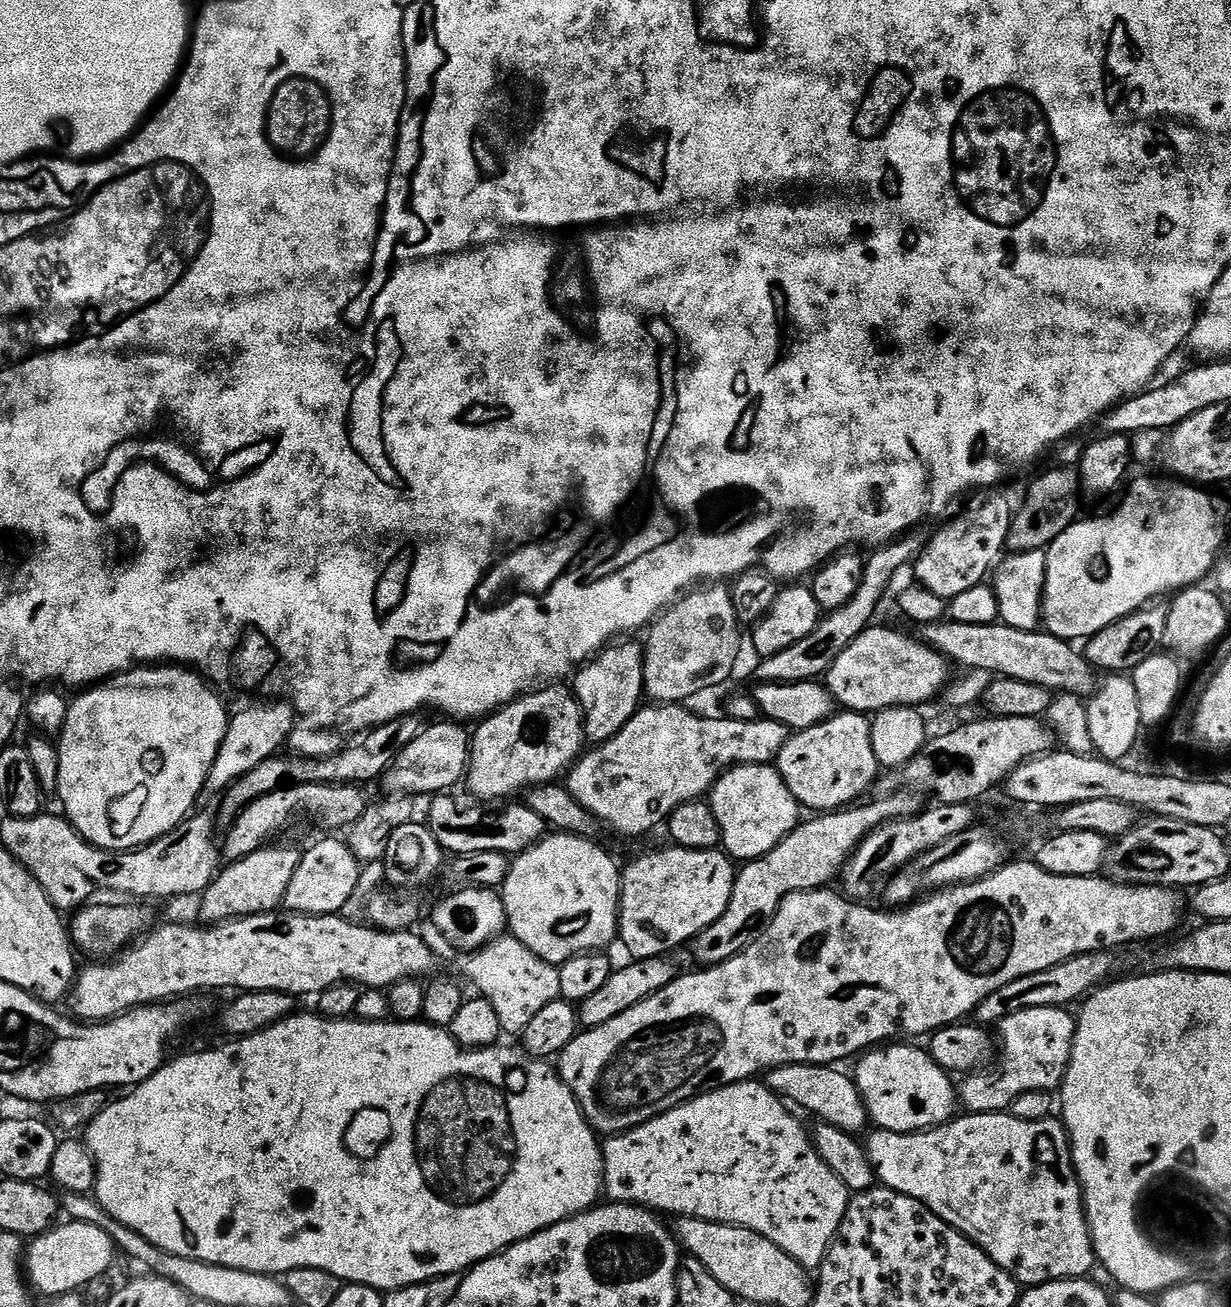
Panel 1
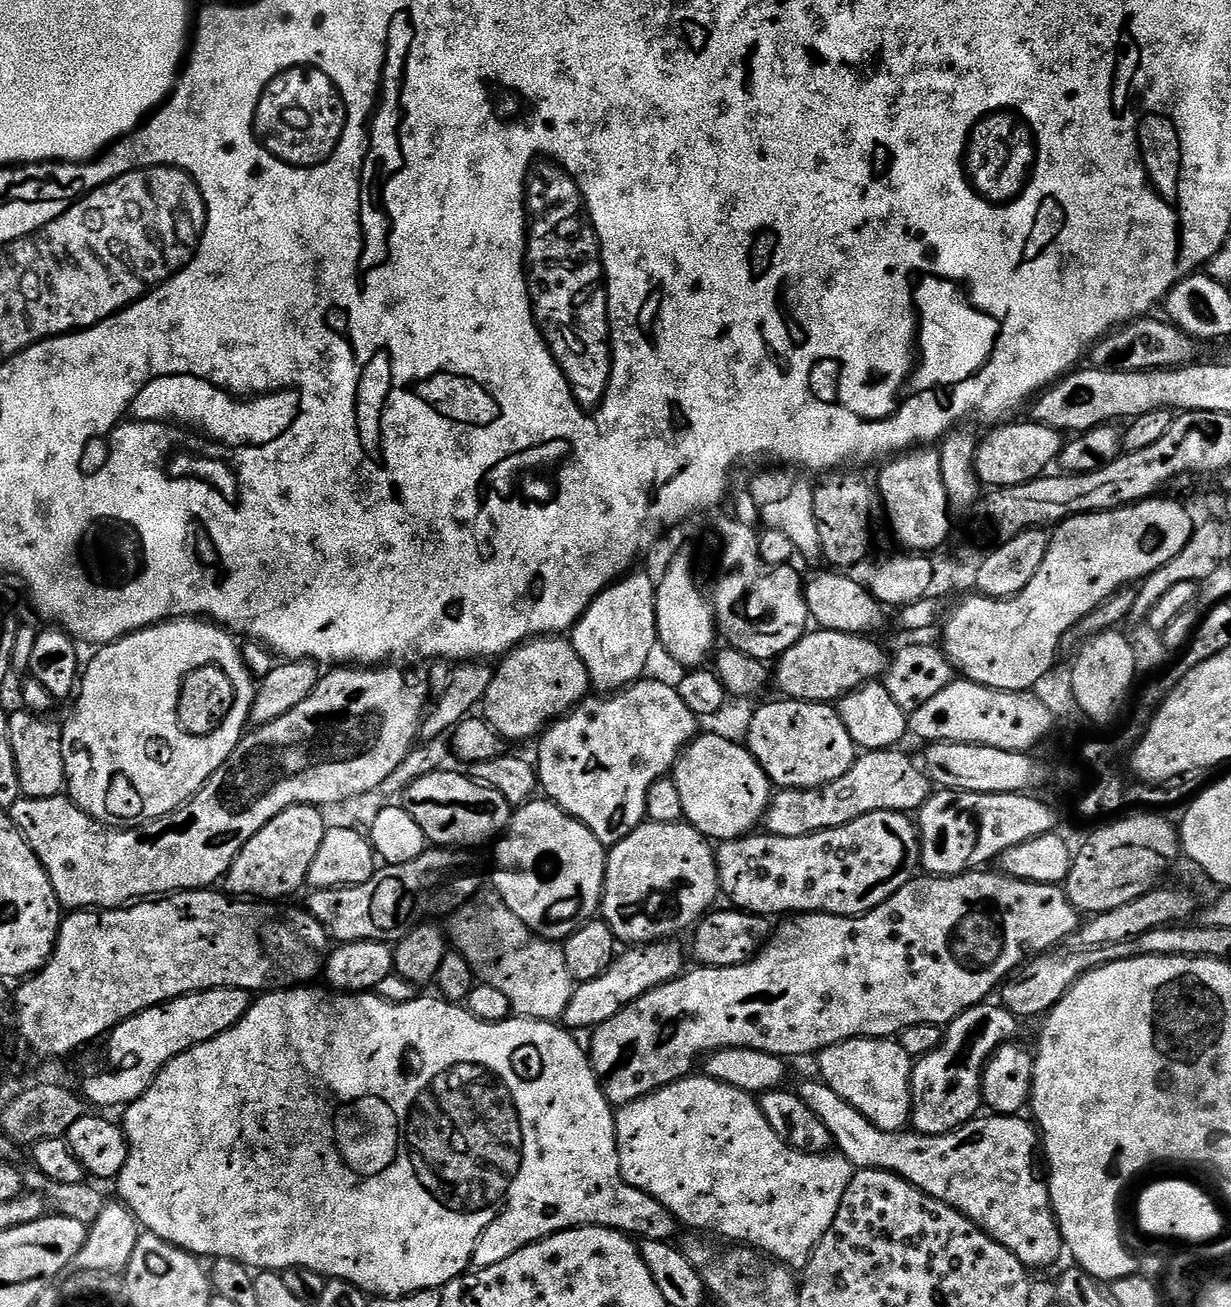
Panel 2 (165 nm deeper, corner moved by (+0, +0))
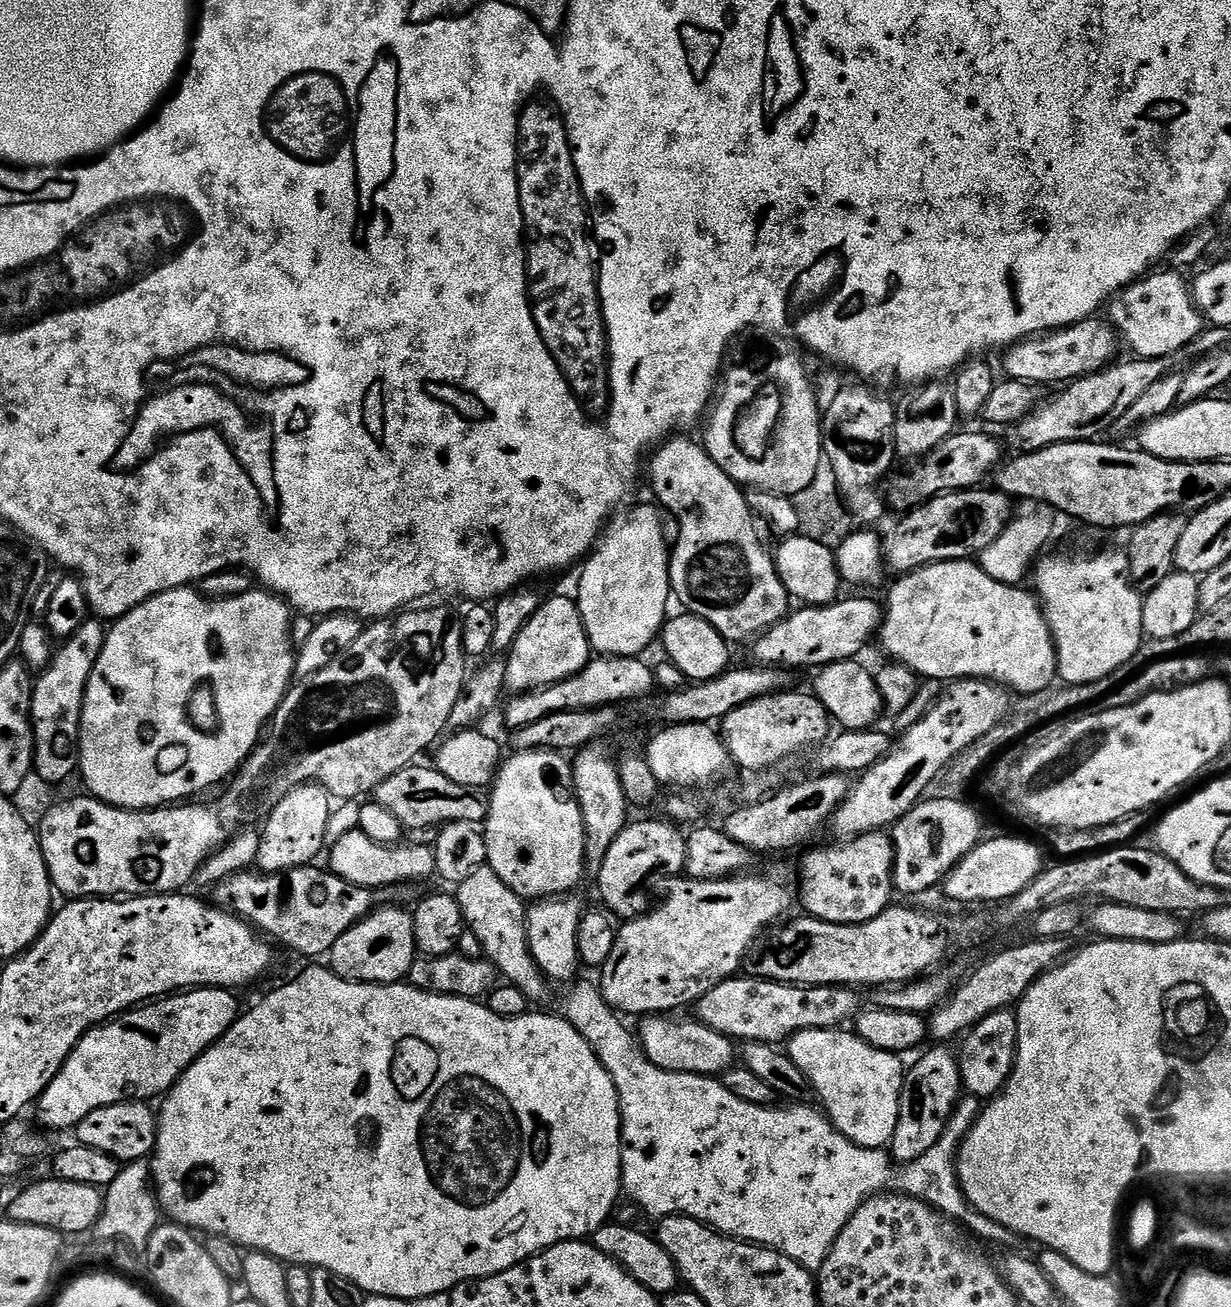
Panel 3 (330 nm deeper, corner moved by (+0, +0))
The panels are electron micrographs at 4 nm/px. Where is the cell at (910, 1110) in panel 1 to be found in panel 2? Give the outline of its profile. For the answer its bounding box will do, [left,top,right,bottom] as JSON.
[818,1038,914,1132]

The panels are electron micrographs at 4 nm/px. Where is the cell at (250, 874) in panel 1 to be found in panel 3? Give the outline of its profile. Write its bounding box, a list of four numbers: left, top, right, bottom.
[255,782,333,874]

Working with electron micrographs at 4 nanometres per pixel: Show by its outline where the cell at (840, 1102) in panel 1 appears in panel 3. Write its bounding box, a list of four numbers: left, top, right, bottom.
[638,1014,738,1078]

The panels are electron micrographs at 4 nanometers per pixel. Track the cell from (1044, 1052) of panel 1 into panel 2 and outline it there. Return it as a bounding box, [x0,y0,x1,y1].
[911,1002,1021,1136]

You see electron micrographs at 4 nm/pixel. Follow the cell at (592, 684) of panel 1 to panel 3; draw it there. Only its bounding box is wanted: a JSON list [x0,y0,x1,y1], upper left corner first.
[574,508,672,657]

